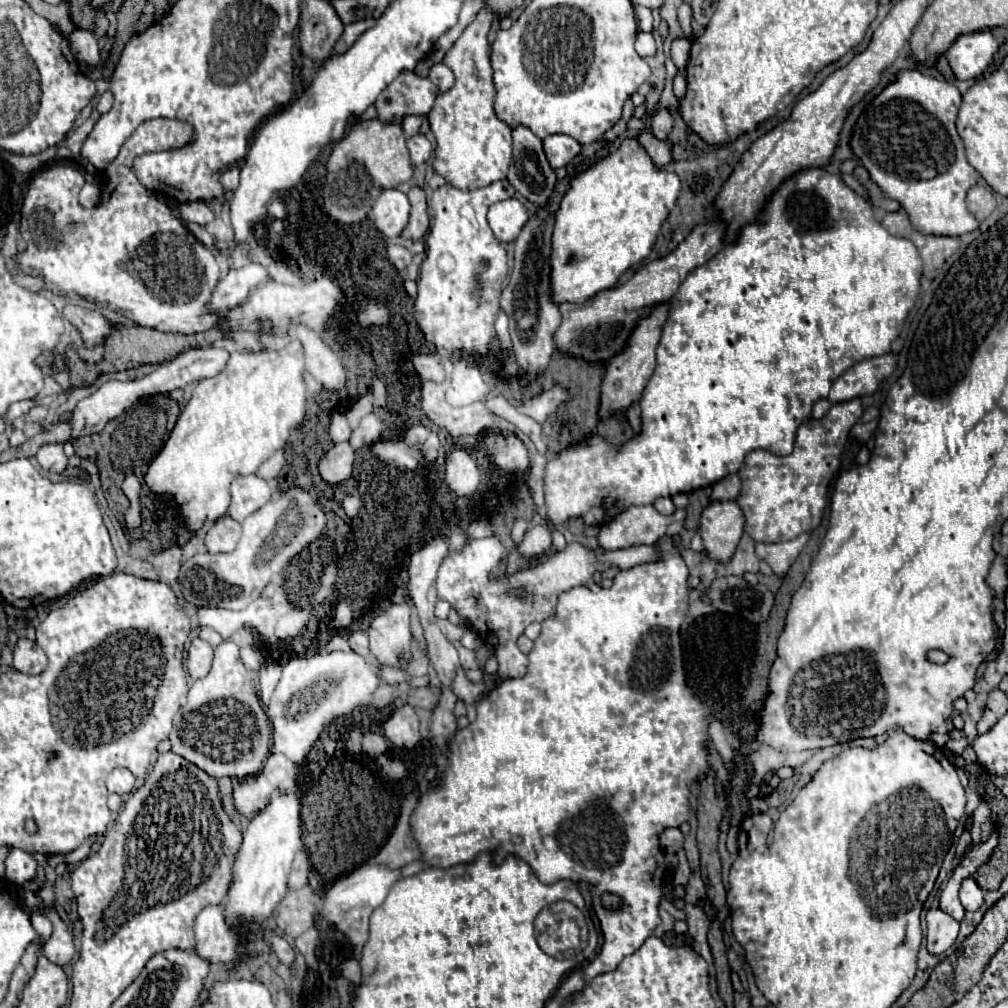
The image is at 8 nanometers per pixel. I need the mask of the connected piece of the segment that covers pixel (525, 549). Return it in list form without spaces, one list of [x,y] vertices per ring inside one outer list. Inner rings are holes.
[[[537,525],[525,535],[525,539],[519,545],[519,551],[523,557],[537,557],[547,553],[549,547],[551,547],[551,533],[545,527]]]

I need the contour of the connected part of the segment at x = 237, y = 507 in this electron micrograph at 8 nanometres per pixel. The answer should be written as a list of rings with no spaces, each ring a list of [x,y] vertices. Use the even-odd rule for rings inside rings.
[[[247,475],[247,477],[237,477],[231,483],[231,507],[229,515],[235,521],[243,521],[247,515],[257,511],[261,505],[265,505],[271,499],[271,489],[267,481]]]

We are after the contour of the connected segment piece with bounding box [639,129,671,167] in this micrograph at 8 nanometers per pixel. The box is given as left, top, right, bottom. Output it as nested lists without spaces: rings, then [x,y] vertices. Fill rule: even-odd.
[[[649,129],[639,135],[639,143],[641,143],[641,147],[645,147],[645,151],[653,159],[653,163],[657,163],[657,167],[663,167],[671,161],[671,147],[667,143],[655,139]]]

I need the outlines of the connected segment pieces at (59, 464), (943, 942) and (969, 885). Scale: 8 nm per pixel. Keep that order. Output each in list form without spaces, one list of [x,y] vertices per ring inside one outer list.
[[[63,443],[43,445],[35,457],[43,469],[53,473],[63,473],[67,467],[67,455],[63,453]]]
[[[931,909],[927,913],[927,951],[933,955],[943,955],[957,939],[959,923],[941,909]]]
[[[965,879],[959,891],[959,899],[965,907],[965,911],[977,911],[981,907],[981,903],[985,901],[985,891],[975,883],[975,879]]]

